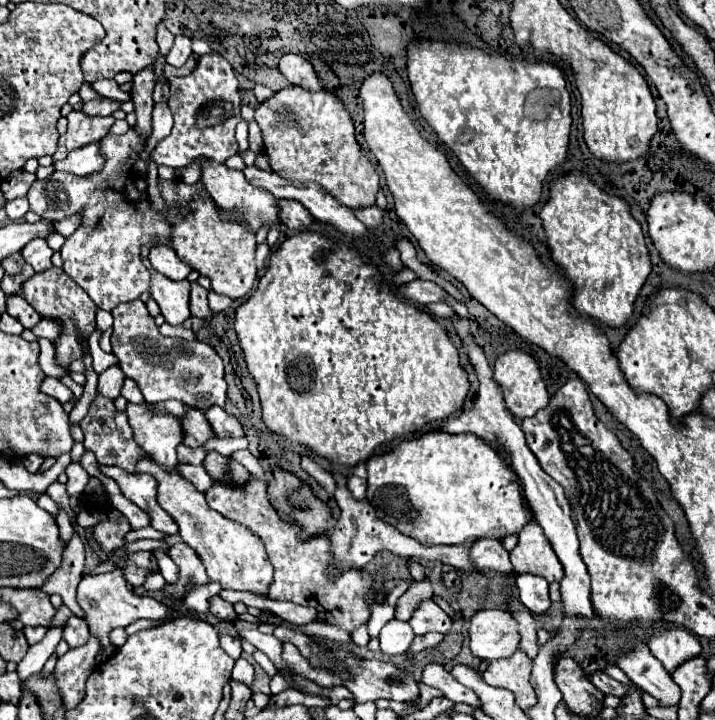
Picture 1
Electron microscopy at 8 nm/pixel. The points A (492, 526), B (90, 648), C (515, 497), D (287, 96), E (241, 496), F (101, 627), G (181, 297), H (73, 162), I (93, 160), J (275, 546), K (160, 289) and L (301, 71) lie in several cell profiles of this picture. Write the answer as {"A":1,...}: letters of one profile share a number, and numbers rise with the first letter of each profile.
{"A":1,"B":2,"C":1,"D":3,"E":4,"F":5,"G":6,"H":7,"I":7,"J":4,"K":6,"L":8}

